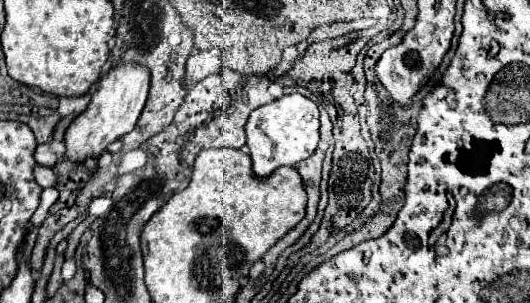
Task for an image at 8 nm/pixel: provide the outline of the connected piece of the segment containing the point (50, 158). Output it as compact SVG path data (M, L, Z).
M50 144L38 146L34 152L36 152L36 154L34 154L34 156L36 156L34 160L36 160L36 164L40 164L40 166L48 166L48 168L52 168L52 166L56 164L56 160L58 160L56 154L50 150Z

